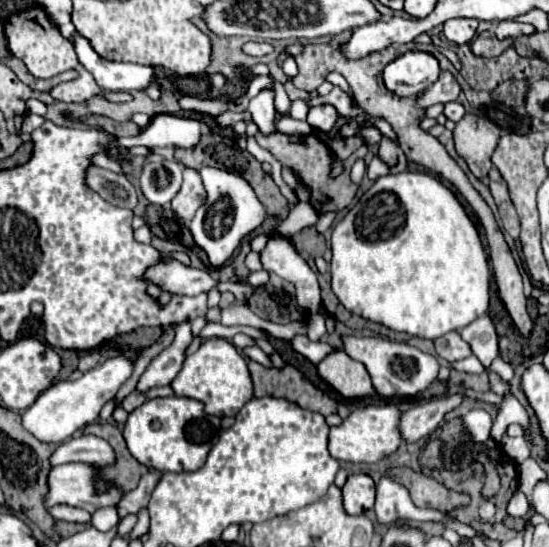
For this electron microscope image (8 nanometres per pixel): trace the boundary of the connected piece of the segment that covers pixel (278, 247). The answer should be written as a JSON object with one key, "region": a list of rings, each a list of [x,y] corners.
{"region":[[[271,235],[267,247],[261,251],[263,269],[277,273],[279,277],[291,281],[297,289],[297,303],[309,313],[317,313],[321,307],[317,273],[305,263],[289,239]]]}

